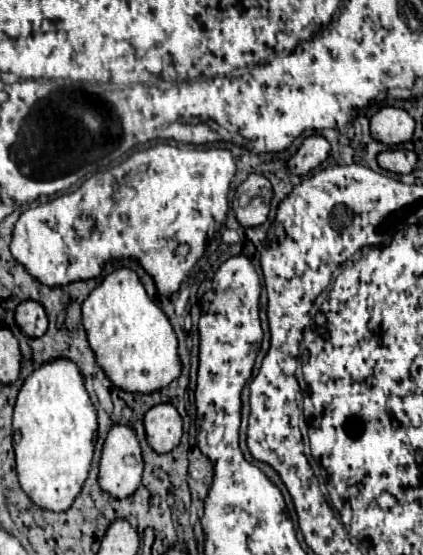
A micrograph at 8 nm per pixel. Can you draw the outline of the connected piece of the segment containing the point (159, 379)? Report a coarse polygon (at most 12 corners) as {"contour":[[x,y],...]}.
{"contour":[[132,269],[82,303],[114,387],[154,393],[180,375],[178,339]]}

